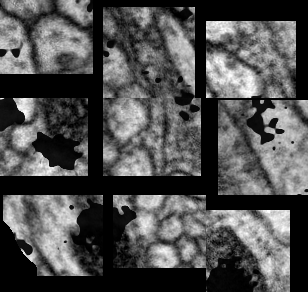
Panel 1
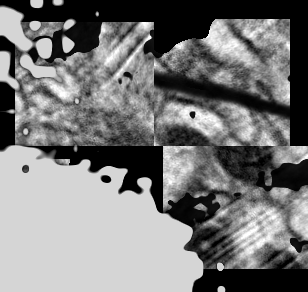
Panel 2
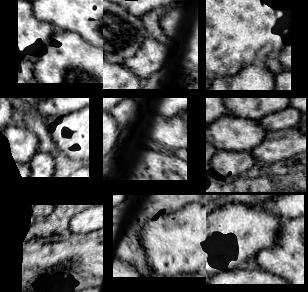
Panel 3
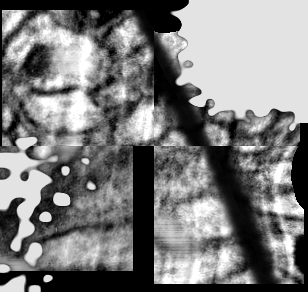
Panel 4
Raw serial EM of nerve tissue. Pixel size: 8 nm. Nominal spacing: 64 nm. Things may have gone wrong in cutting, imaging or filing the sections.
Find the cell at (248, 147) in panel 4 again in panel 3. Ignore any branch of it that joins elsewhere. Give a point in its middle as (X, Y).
(285, 143)

